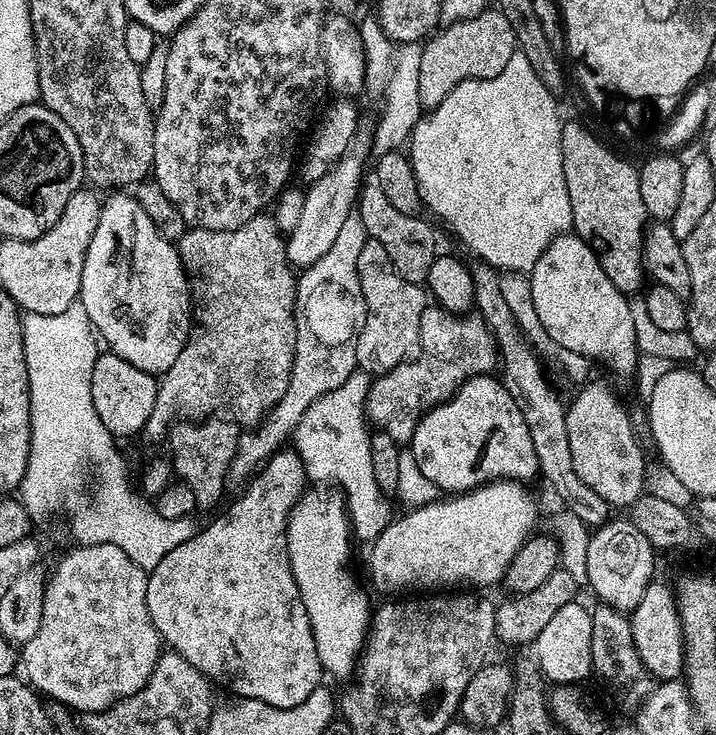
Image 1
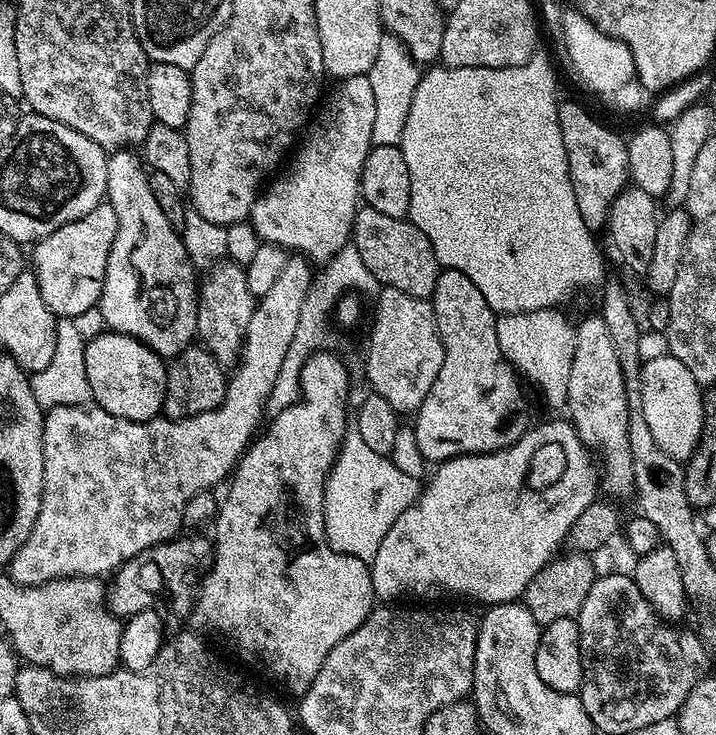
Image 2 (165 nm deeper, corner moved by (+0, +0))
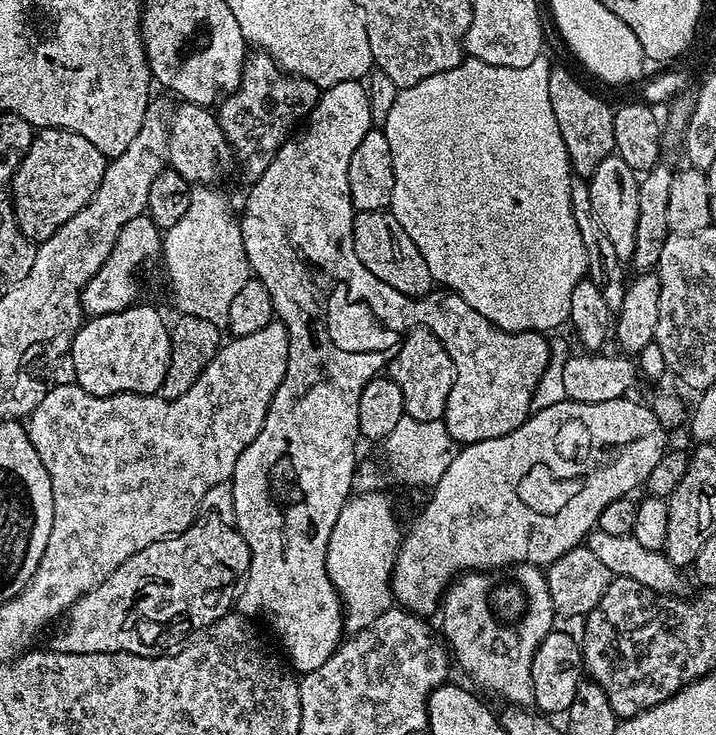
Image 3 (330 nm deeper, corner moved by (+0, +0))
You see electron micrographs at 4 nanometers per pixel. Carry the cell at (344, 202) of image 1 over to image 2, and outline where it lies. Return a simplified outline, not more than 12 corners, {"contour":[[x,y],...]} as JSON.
{"contour":[[314,268],[257,299],[224,400],[45,411],[15,584],[100,578],[181,531],[266,416]]}

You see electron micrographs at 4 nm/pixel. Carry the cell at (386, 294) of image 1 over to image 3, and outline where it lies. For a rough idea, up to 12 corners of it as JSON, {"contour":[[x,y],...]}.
{"contour":[[427,326],[400,344],[386,375],[404,414],[444,419],[452,359]]}

